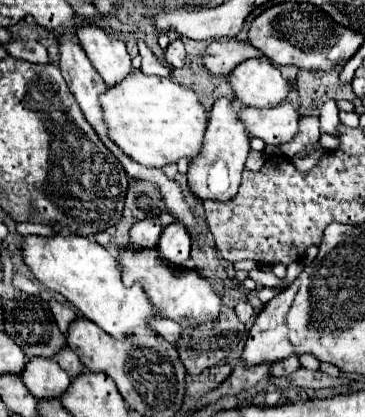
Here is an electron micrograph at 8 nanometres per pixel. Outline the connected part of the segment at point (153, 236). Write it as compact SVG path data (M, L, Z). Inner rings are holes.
M158 219L136 221L130 229L130 241L132 241L132 245L136 245L140 249L152 249L152 247L156 247L160 233L162 233L162 227L160 227Z

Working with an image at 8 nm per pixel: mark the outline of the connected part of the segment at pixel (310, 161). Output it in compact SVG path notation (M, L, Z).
M320 147L320 149L316 149L316 151L312 151L310 155L306 155L306 157L290 157L290 161L292 161L292 165L298 169L298 171L310 171L310 169L314 169L316 165L318 165L318 161L322 159L322 155L326 153L326 149L324 147Z

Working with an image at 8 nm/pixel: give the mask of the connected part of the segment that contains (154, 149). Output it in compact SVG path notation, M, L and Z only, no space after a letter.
M132 71L122 83L106 89L100 97L104 121L110 129L110 139L134 161L144 167L164 167L180 159L196 159L202 149L208 111L198 95L168 77L148 77Z

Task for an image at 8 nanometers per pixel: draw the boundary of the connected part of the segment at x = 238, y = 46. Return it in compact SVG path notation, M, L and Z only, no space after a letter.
M216 39L206 47L204 53L204 67L212 71L212 75L228 77L232 69L252 57L260 57L262 53L256 51L250 43L234 41L234 39Z

